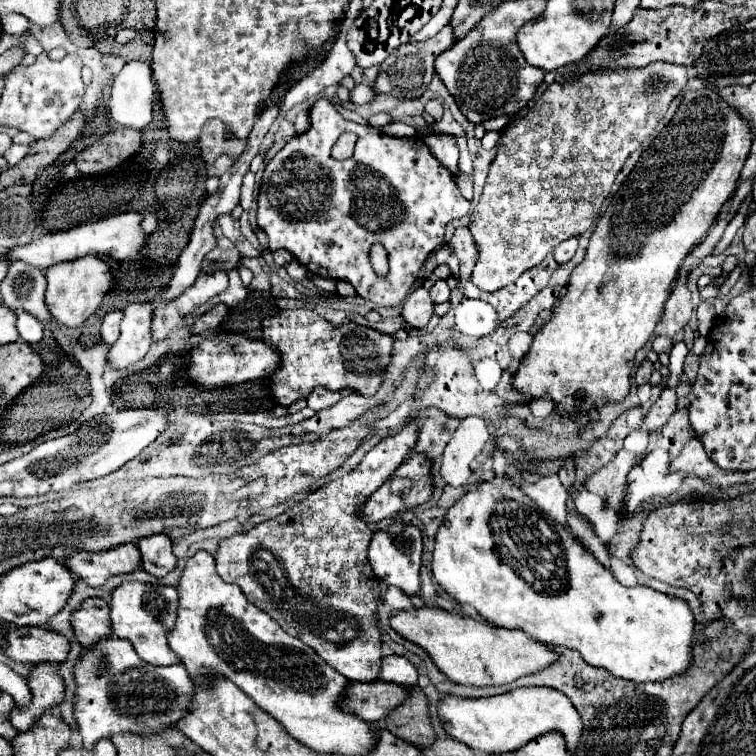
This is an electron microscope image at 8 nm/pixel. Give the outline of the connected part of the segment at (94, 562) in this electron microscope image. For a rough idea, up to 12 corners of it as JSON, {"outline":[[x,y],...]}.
{"outline":[[137,545],[75,553],[65,563],[77,579],[99,587],[137,571]]}

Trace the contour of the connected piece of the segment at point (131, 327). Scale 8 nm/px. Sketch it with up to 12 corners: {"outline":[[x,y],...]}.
{"outline":[[132,302],[107,353],[111,369],[139,363],[151,345],[153,307]]}

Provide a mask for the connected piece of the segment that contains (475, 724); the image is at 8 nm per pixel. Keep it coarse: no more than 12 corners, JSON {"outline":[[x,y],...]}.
{"outline":[[521,687],[487,699],[445,695],[453,739],[511,753],[549,731],[575,755],[583,721],[569,697]]}

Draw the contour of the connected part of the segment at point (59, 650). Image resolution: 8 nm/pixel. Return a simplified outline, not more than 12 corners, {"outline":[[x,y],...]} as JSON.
{"outline":[[51,629],[7,631],[5,655],[39,665],[63,663],[67,637]]}

